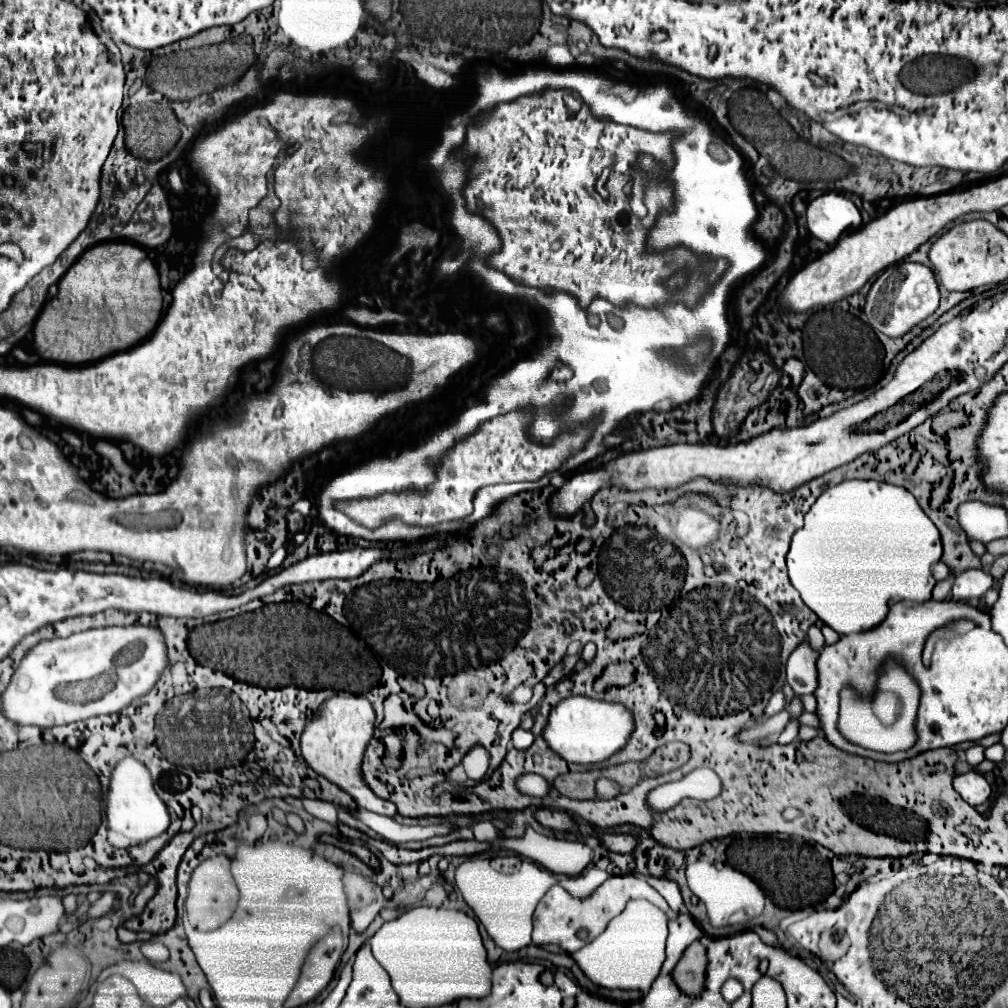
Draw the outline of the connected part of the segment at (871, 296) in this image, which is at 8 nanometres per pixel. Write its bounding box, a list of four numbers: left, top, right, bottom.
[864,261,940,339]

